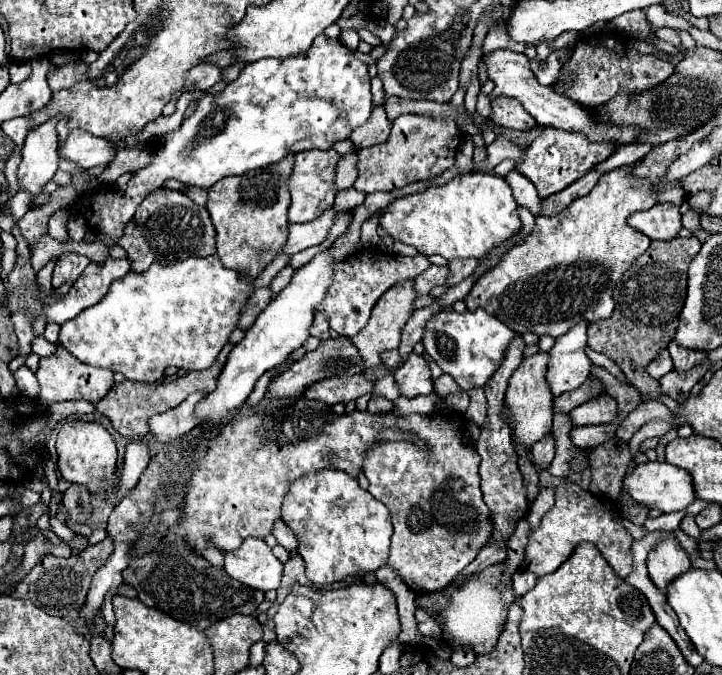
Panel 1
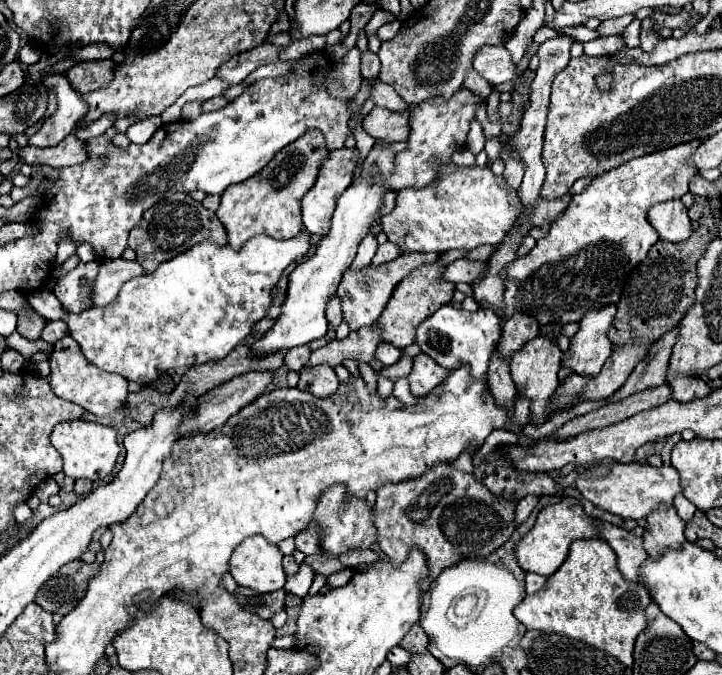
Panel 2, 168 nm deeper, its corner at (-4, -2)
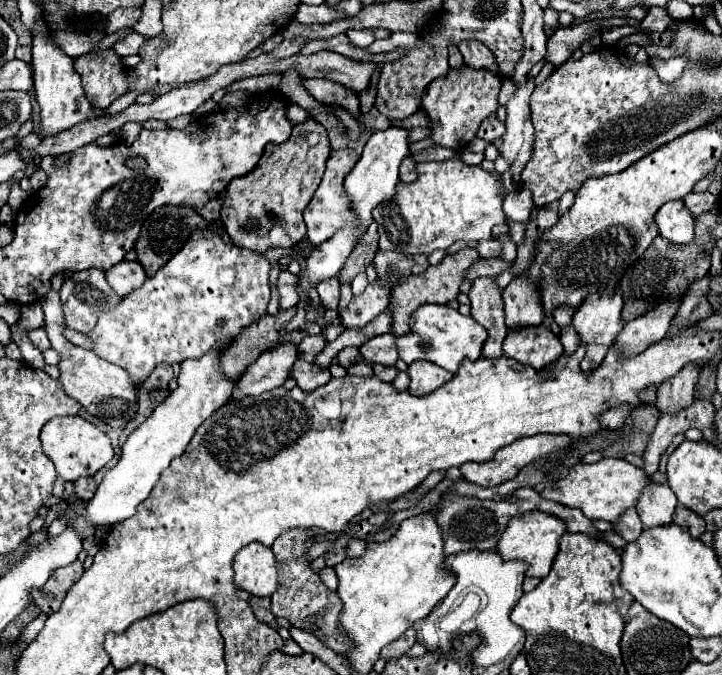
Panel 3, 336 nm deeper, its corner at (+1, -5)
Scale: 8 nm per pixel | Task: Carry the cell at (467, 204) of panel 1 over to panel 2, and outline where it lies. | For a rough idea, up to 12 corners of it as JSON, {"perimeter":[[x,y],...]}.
{"perimeter":[[442,165],[380,217],[402,253],[500,245],[520,199],[490,167]]}

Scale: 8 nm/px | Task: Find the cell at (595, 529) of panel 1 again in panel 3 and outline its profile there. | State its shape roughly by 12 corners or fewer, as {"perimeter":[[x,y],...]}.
{"perimeter":[[539,512],[515,516],[497,552],[545,578],[567,526]]}

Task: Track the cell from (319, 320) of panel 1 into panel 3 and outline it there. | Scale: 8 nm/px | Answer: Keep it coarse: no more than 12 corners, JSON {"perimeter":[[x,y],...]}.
{"perimeter":[[339,280],[321,282],[317,292],[327,310],[339,310]]}

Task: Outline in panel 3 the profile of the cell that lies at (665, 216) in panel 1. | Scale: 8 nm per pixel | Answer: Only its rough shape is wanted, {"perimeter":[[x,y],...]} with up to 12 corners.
{"perimeter":[[683,200],[655,214],[659,236],[669,242],[693,240],[695,220]]}

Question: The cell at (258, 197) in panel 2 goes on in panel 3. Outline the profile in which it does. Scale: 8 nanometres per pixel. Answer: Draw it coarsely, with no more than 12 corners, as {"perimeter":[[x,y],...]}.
{"perimeter":[[295,124],[229,182],[219,220],[257,252],[305,236],[327,130]]}

